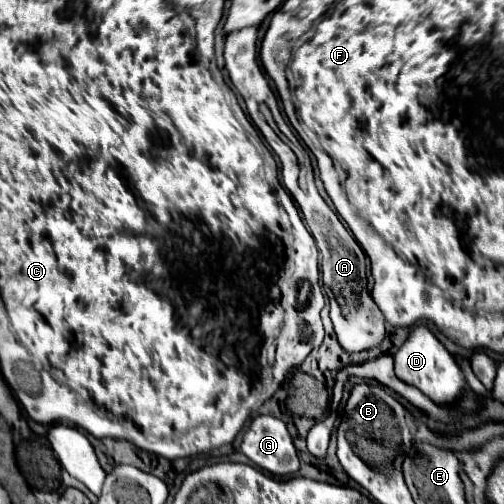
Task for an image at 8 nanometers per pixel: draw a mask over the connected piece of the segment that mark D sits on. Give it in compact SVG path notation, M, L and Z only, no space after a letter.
M417 325L409 333L407 341L395 351L395 373L405 383L415 385L421 393L425 393L437 405L445 405L453 401L467 387L467 381L459 365L455 363L453 355L439 343L439 339L425 325Z

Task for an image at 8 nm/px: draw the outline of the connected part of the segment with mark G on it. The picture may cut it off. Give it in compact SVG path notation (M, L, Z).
M257 415L243 435L241 451L253 465L271 475L293 475L299 471L299 457L287 425L273 415Z

